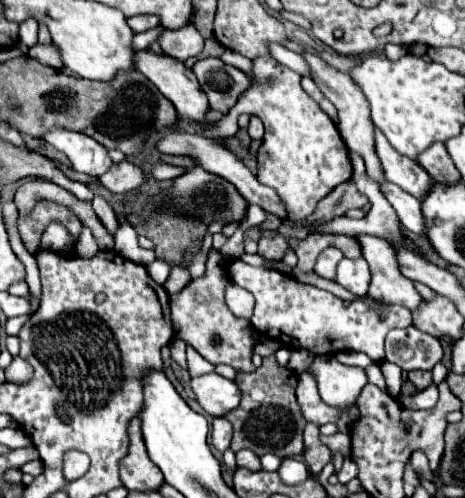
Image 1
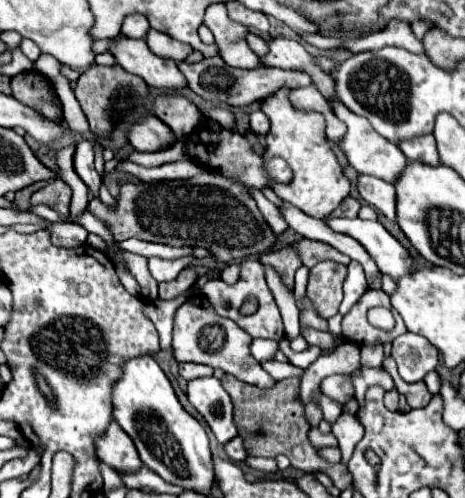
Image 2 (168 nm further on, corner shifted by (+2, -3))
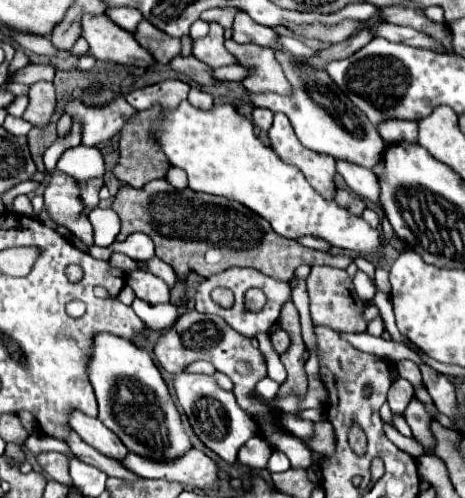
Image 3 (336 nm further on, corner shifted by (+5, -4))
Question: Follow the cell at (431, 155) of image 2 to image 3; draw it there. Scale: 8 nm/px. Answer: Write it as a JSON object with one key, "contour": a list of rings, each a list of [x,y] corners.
{"contour":[[[385,121],[385,125],[379,125],[379,133],[385,139],[385,143],[417,143],[417,123],[413,121]]]}

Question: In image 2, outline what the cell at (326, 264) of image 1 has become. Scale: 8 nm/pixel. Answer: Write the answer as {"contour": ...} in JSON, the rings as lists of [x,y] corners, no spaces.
{"contour":[[[318,262],[310,270],[306,296],[312,300],[312,306],[316,308],[316,314],[320,318],[328,320],[330,316],[338,314],[340,302],[344,298],[342,284],[346,280],[346,266],[338,262]]]}

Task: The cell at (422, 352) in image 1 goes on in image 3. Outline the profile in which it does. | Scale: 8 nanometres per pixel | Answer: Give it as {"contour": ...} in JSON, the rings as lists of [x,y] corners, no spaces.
{"contour":[[[393,383],[391,389],[389,389],[389,395],[387,395],[387,401],[391,405],[391,411],[393,413],[403,413],[409,399],[413,397],[413,387],[411,383]]]}

